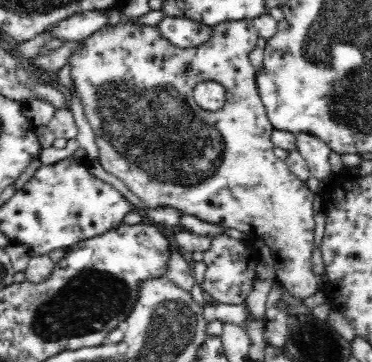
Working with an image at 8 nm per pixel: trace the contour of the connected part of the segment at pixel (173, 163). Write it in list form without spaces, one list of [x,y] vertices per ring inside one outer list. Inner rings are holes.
[[[236,20],[224,21],[213,26],[213,31],[210,33],[210,39],[206,39],[202,45],[196,48],[180,48],[170,43],[166,38],[160,36],[156,26],[145,26],[140,24],[108,24],[100,31],[96,31],[90,37],[87,37],[74,50],[70,56],[69,63],[72,65],[71,79],[76,84],[76,91],[80,95],[80,101],[83,105],[86,119],[90,122],[93,128],[96,143],[100,148],[100,164],[106,172],[116,176],[124,182],[134,195],[137,195],[142,202],[151,209],[164,207],[172,207],[180,210],[182,214],[191,214],[198,217],[202,221],[218,224],[228,229],[236,229],[238,231],[248,231],[253,235],[253,238],[262,239],[267,246],[272,250],[274,269],[277,276],[277,281],[284,284],[286,292],[299,300],[308,298],[318,290],[322,289],[316,281],[316,275],[312,270],[312,251],[314,249],[314,207],[316,193],[312,193],[305,183],[298,180],[296,175],[293,175],[285,161],[281,161],[274,155],[274,148],[271,139],[273,127],[266,116],[264,104],[256,90],[256,70],[250,63],[248,53],[256,47],[256,39],[259,33],[253,26],[252,20]],[[203,81],[216,81],[224,86],[226,91],[226,100],[224,107],[218,111],[206,111],[202,109],[194,99],[193,89],[198,83]]]

